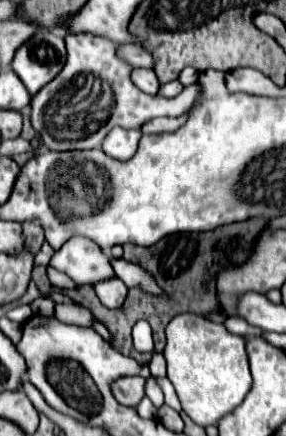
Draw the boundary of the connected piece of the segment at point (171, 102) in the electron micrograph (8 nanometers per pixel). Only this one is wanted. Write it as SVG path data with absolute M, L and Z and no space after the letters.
M78 32L66 34L64 40L68 56L62 72L32 98L32 126L50 150L100 148L104 136L108 136L114 126L140 128L152 118L178 118L194 104L198 94L196 84L188 86L186 94L178 94L176 98L148 96L138 90L130 80L134 66L126 64L126 60L118 56L118 44L104 36Z

